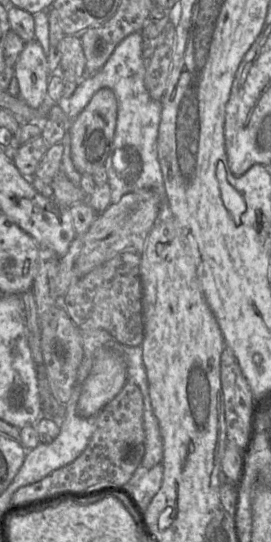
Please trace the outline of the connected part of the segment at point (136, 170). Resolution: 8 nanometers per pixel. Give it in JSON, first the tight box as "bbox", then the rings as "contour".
{"bbox":[63,32,170,214],"contour":[[[140,32],[129,34],[114,49],[105,65],[82,80],[63,107],[70,123],[83,111],[93,95],[102,88],[111,89],[117,99],[116,129],[109,155],[104,163],[111,189],[111,204],[136,190],[150,189],[162,198],[163,214],[170,214],[166,205],[165,187],[157,154],[158,128],[162,103],[152,99],[145,87],[146,63]]]}

